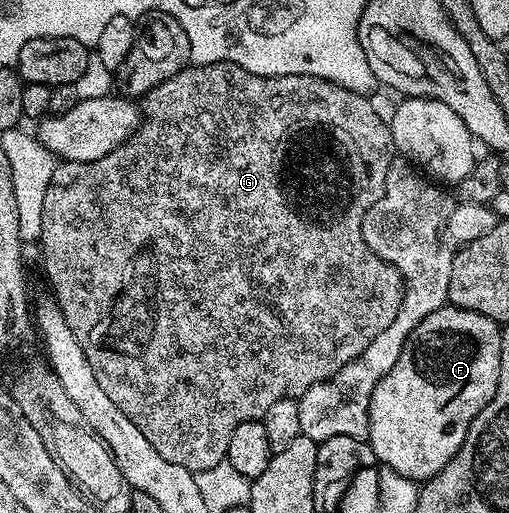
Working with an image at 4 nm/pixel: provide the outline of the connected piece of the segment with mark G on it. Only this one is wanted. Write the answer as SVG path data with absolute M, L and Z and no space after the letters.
M214 62L208 66L191 64L142 95L142 121L140 121L139 127L116 150L101 156L101 160L93 160L92 162L60 161L56 165L53 180L49 180L49 188L45 188L45 208L41 212L41 236L38 241L38 245L41 247L41 263L43 262L47 278L51 281L52 291L50 290L50 293L59 303L69 328L73 328L73 336L77 336L77 344L81 344L81 352L85 352L85 356L97 376L97 384L101 384L101 388L105 388L109 400L113 400L113 404L117 404L117 408L121 408L121 412L125 412L125 416L129 416L129 420L133 420L133 424L137 424L141 436L145 436L145 440L149 440L149 444L153 444L153 448L157 452L161 452L161 456L165 456L165 460L169 460L169 464L181 464L181 468L192 472L211 469L214 465L221 464L223 459L227 457L229 436L233 436L233 428L237 428L237 424L260 421L265 416L265 412L269 412L270 406L277 404L277 400L282 398L297 400L313 384L331 378L345 364L349 364L354 358L361 356L361 352L365 352L365 348L369 348L369 344L373 344L373 340L377 336L381 336L381 332L385 332L385 328L389 328L389 324L395 319L403 299L403 279L389 263L381 260L381 256L374 254L363 239L365 212L369 212L369 208L373 208L373 204L377 204L377 200L381 200L381 192L385 192L385 176L389 176L389 168L393 161L393 143L388 119L384 115L382 118L375 111L371 100L368 95L358 94L324 78L257 76L232 62Z

